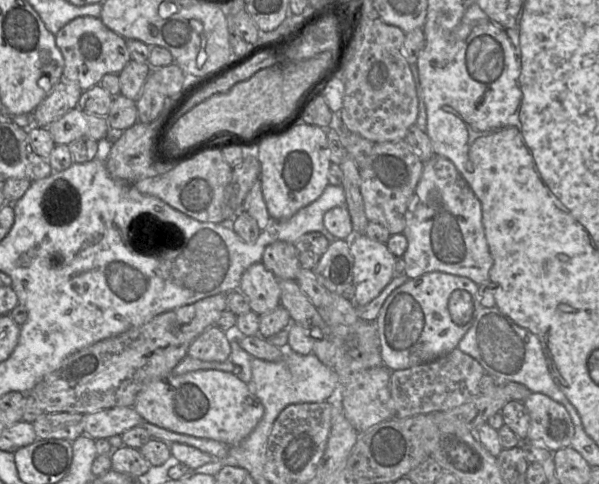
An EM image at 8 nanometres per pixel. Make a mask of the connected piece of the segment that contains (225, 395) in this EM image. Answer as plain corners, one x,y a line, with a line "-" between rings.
212,369
160,377
143,389
133,407
144,421
160,428
216,440
228,446
243,441
264,414
260,400
237,375

